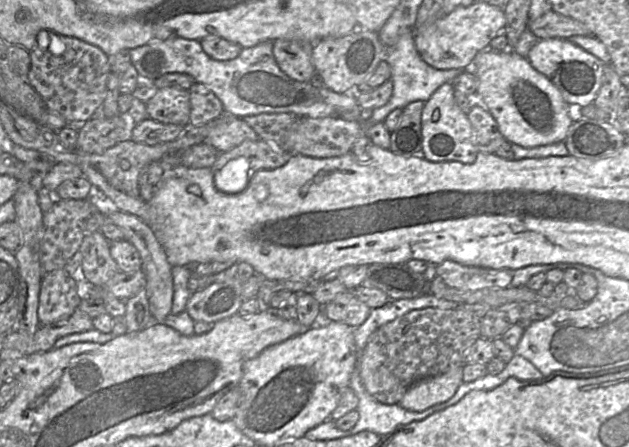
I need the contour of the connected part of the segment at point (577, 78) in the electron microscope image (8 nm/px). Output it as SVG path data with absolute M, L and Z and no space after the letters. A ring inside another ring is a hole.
M549 38L538 40L527 58L533 68L559 89L568 104L585 107L594 102L601 87L605 63L591 53L566 38Z

